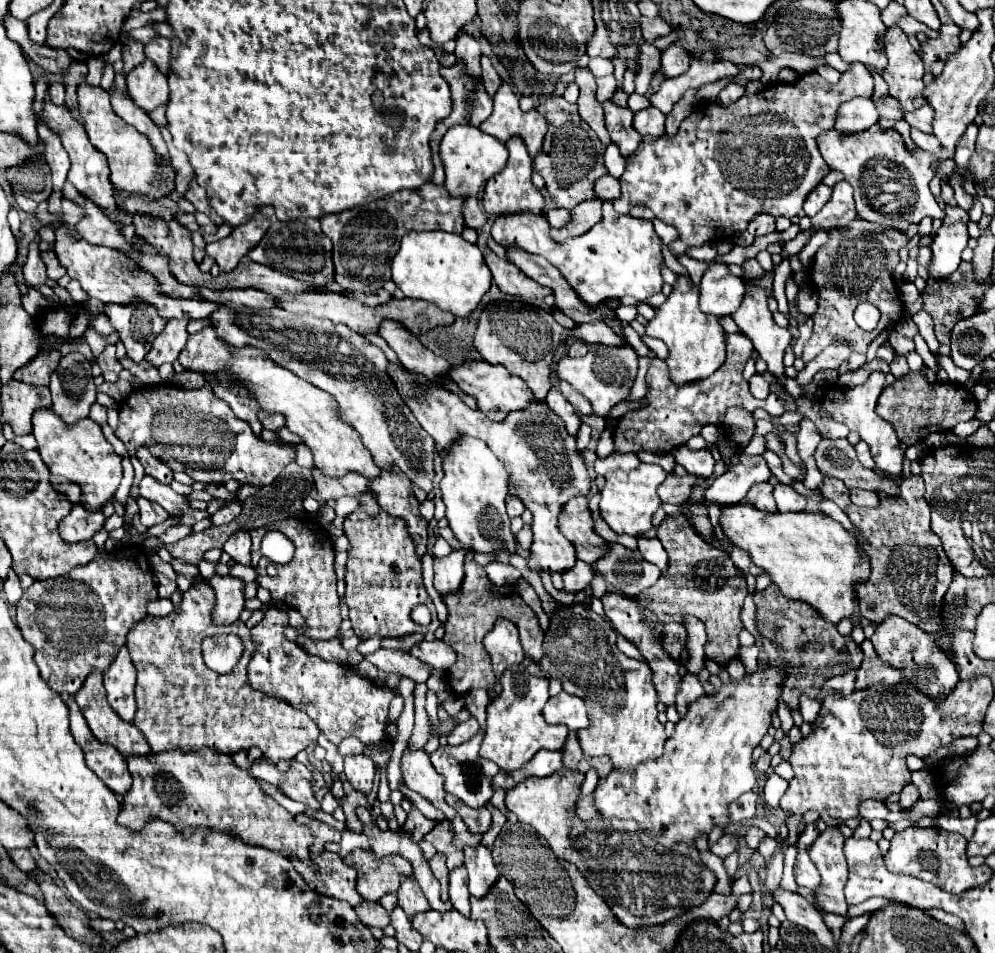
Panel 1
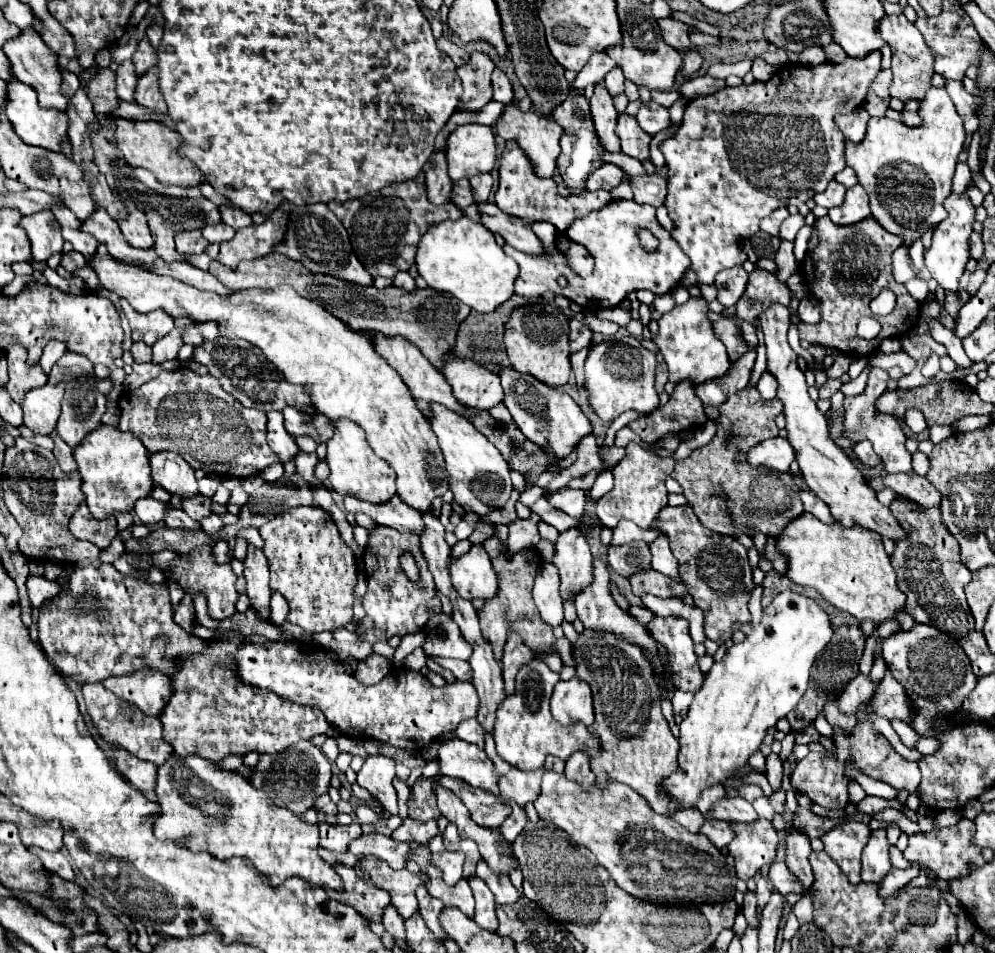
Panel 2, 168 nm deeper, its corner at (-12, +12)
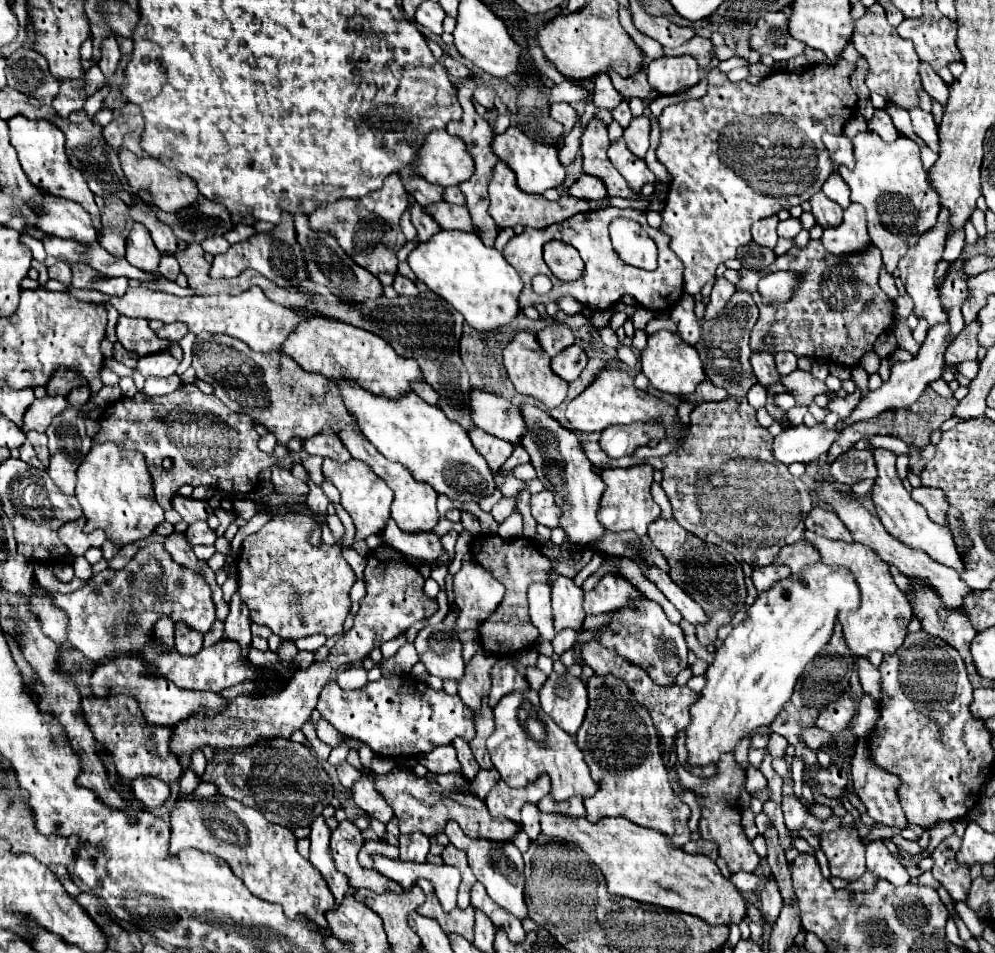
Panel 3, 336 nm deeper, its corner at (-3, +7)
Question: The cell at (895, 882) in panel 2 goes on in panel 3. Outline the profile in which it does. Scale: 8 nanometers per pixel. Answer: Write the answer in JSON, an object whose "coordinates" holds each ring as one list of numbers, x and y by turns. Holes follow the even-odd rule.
{"coordinates":[[925,871,925,873,921,873,919,877,915,877,915,879,911,879,911,883,913,883,913,885,933,887,933,889,939,889,939,887,941,887,941,883,939,883,937,879,933,879,933,875,931,875,931,871]]}

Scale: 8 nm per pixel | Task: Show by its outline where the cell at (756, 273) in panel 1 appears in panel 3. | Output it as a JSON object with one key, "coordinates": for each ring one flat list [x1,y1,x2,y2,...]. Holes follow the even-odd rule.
{"coordinates":[[737,291,721,315,711,321,701,321,701,339,693,345,703,361,707,379,717,387,727,389,727,393,733,397,745,397,747,391,757,383,757,377,749,367,749,333,757,323,757,315,759,311,753,297,749,293]]}

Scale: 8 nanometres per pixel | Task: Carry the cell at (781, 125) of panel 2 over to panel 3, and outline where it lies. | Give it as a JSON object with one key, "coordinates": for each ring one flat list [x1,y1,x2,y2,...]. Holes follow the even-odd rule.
{"coordinates":[[841,61,835,67,809,67,801,75,779,71,765,77,761,85,751,85,749,81,729,81,725,73,711,69,705,97,681,101,663,109,659,115,661,143,657,147,657,159,673,175,673,181,669,185,665,209,661,211,661,231,671,237,673,253,685,265,685,293,697,295,701,287,715,277,717,265,733,259,737,247,751,241,753,221,801,205,821,191,831,175,829,155,825,155,821,135,825,131,839,135,841,127,855,111,857,93,849,85,851,73,853,65]]}

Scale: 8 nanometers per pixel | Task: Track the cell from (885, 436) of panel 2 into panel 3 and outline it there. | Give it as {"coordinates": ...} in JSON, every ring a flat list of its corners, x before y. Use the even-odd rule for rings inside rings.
{"coordinates":[[877,449,873,453,875,461,877,461,877,479,875,479,875,485,873,485,873,503,875,503,875,509,877,509,877,517,881,519,881,523,885,525,885,529,895,537,899,539,901,543,913,547,913,549,921,549,925,551,933,561,941,563,941,565,947,565,951,569,955,569,957,573,963,573,965,571,965,565,963,565,963,559,955,547,955,541,953,541,953,533,941,525,935,525,925,509,911,499,911,495,905,491,901,479,897,477,897,471,895,471,895,459,897,455,891,453,891,451,883,451,883,449]]}

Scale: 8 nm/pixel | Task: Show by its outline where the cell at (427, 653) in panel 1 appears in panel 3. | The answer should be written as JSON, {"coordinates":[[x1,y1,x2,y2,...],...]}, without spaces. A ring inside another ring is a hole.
{"coordinates":[[425,627,415,639,415,649,429,675,453,681,463,677,463,645,453,627]]}

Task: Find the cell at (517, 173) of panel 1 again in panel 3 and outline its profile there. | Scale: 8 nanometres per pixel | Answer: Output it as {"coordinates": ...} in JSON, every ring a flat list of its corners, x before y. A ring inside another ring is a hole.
{"coordinates":[[497,161,497,165,493,167,493,177,489,181,489,215,495,219,499,229,505,227,515,227,515,225,523,225,523,227,533,227,533,229,543,229,549,227,553,223,561,223,577,213,585,213,589,211,589,203,583,199,573,199,571,195,563,195,557,203,549,203,543,195,525,195,521,189,517,189,515,185,515,173,501,161]]}

